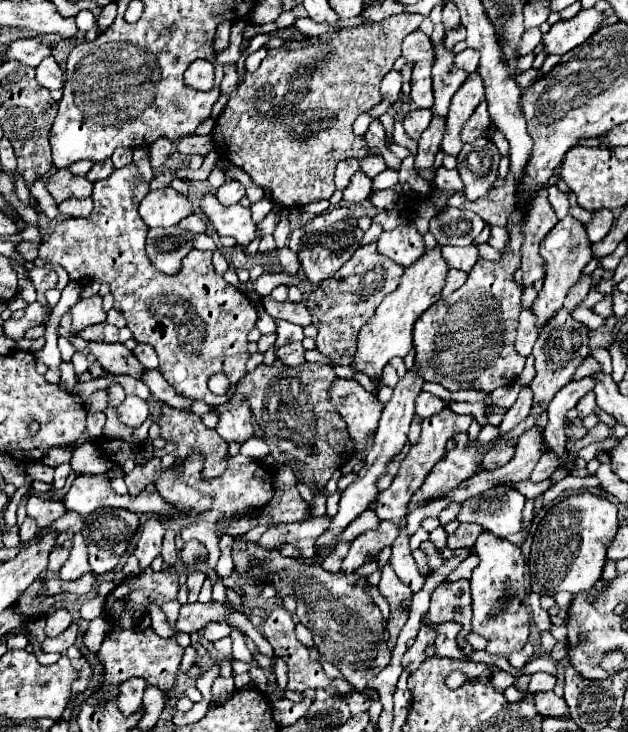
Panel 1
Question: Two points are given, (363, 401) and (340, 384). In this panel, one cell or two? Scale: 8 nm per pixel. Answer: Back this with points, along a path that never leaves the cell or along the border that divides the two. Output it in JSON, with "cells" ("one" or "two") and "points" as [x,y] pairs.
{"cells":"one","points":[[361,396]]}

